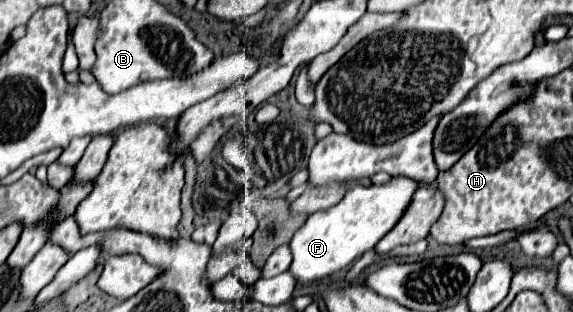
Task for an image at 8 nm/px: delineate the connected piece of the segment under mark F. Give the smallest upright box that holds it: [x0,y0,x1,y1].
[289,177,419,283]

